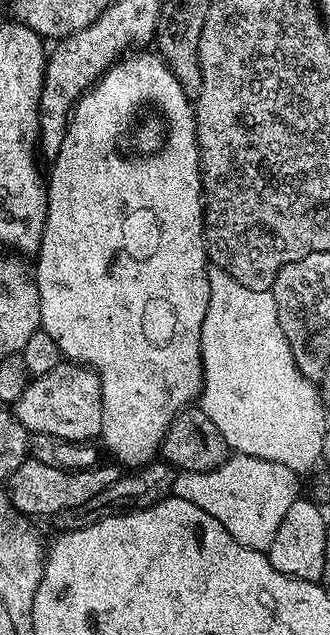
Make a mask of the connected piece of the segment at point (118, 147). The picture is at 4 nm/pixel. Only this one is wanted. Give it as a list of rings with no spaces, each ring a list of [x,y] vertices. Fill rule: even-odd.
[[[132,52],[121,57],[82,97],[76,99],[76,107],[68,119],[66,140],[62,140],[62,148],[55,162],[51,163],[52,175],[49,173],[46,178],[46,228],[42,232],[40,249],[34,255],[34,277],[40,297],[40,329],[50,335],[54,344],[58,344],[61,355],[67,361],[78,362],[98,376],[102,392],[99,437],[104,438],[103,449],[108,449],[117,458],[113,459],[124,468],[139,468],[153,461],[161,453],[167,429],[176,414],[199,399],[200,387],[204,384],[200,351],[202,320],[206,320],[206,308],[210,304],[210,263],[208,243],[204,241],[204,176],[200,173],[200,147],[196,144],[194,102],[182,84],[178,84],[174,72],[159,53],[140,53],[144,52]]]

